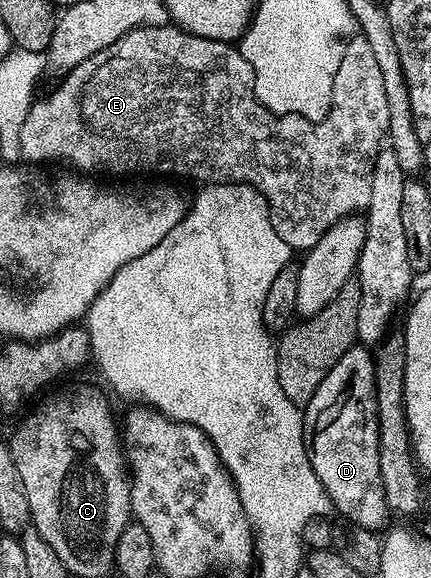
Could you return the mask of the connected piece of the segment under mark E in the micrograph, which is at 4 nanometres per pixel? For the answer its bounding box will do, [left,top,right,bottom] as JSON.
[20,24,390,251]

